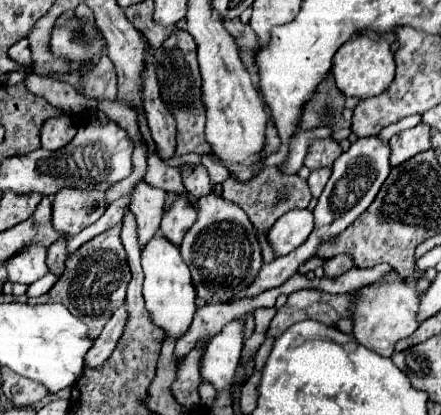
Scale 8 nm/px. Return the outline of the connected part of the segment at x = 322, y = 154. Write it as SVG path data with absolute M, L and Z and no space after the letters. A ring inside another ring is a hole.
M317 138L309 144L307 154L305 154L305 166L307 168L325 168L325 166L333 166L333 162L337 160L337 156L341 154L341 148L337 142L333 142L331 138Z

